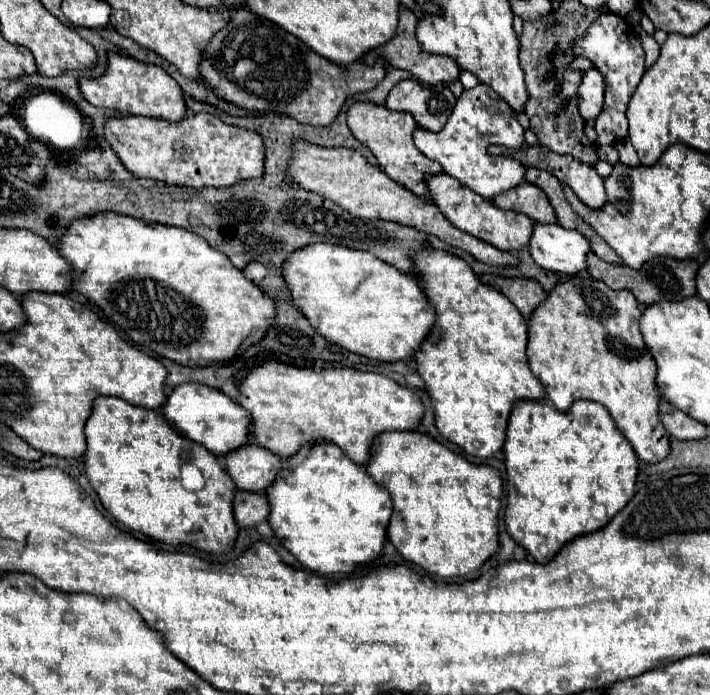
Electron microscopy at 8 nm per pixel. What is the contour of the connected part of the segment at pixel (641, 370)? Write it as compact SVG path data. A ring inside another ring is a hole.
M567 276L555 284L551 292L547 292L547 298L529 316L527 364L543 384L547 400L557 410L565 412L575 400L593 400L603 404L609 410L617 430L631 442L639 460L645 464L655 464L669 454L669 436L659 420L655 362L643 344L639 316L639 304L629 290L611 290L605 282L589 276Z

